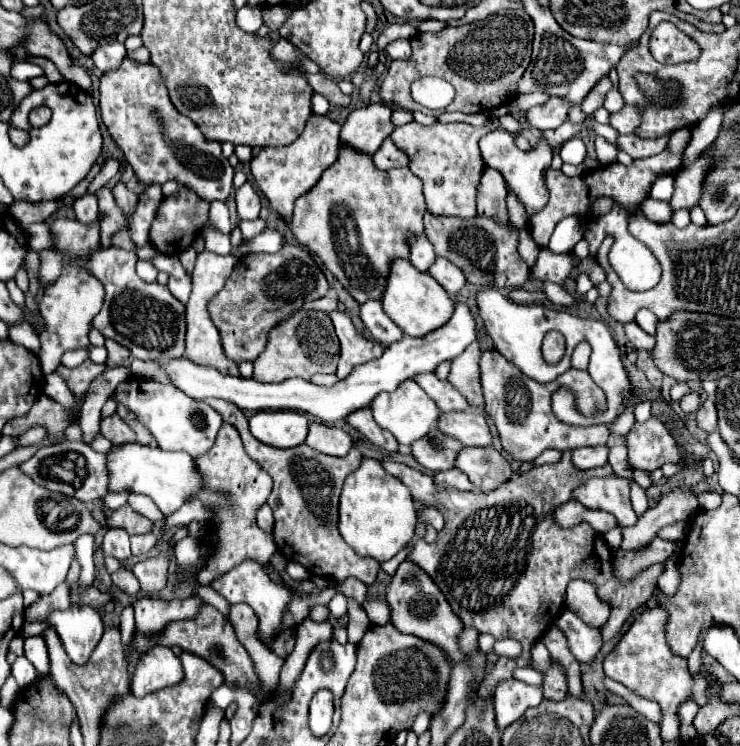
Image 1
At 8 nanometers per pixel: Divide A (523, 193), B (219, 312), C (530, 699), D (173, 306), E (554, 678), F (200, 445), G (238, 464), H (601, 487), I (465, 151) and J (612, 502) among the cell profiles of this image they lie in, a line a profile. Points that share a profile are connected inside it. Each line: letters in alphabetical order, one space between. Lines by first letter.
A
B
C
D
E
F
G
H J
I

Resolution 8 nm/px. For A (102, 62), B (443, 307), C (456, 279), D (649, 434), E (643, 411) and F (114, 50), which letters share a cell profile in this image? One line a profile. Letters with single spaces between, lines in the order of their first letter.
A F
B
C
D
E

